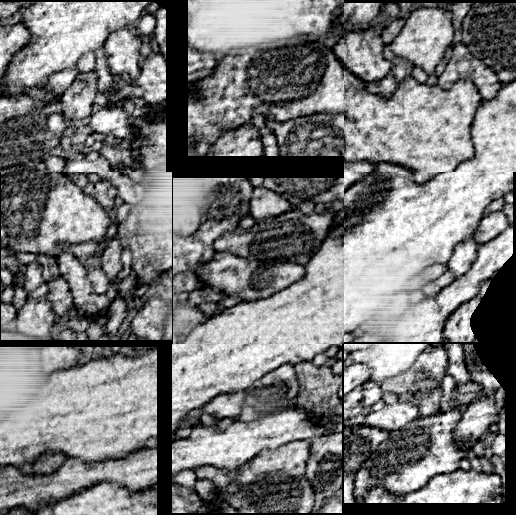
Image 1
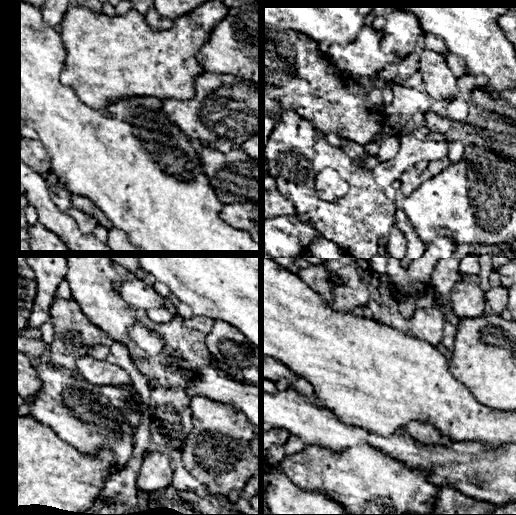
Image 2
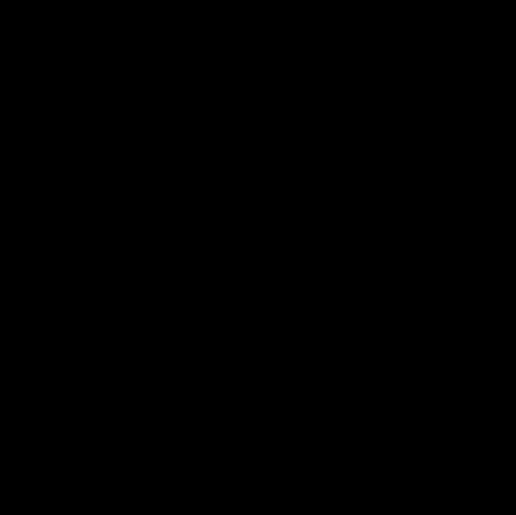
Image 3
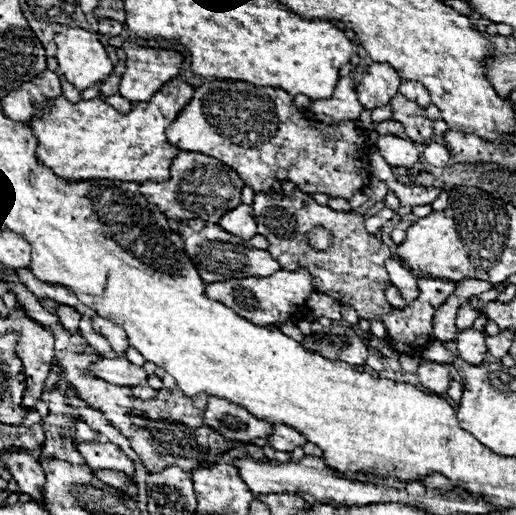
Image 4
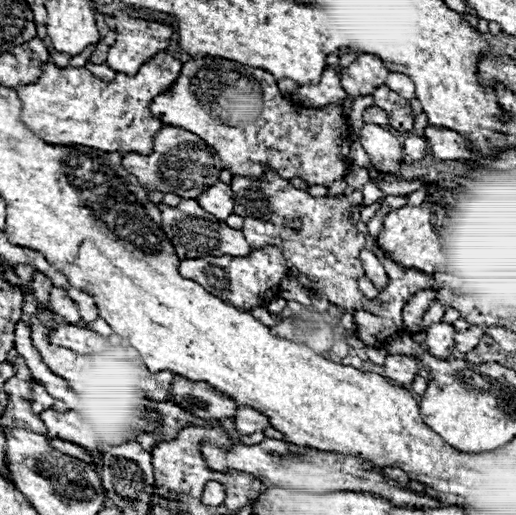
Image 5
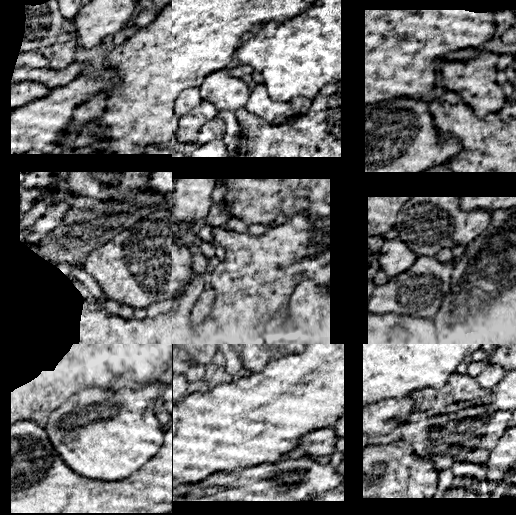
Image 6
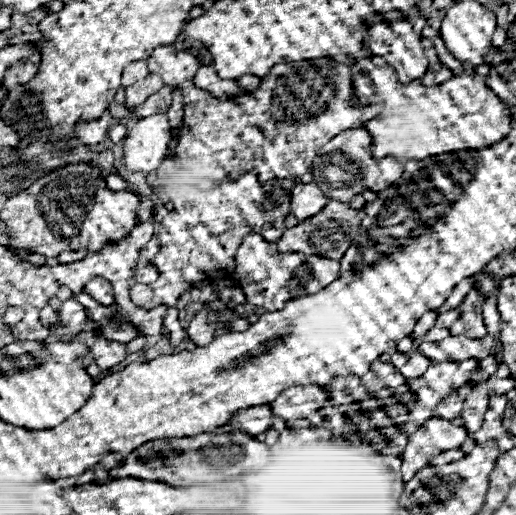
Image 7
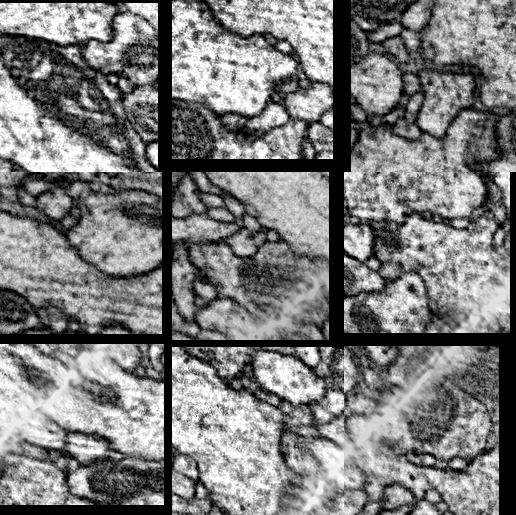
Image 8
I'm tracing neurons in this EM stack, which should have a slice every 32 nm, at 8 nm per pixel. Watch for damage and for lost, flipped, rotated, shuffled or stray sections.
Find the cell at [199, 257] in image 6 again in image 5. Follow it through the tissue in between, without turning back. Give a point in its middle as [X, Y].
[375, 225]

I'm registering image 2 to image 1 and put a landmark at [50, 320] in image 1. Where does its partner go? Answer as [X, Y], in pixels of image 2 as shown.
[450, 301]

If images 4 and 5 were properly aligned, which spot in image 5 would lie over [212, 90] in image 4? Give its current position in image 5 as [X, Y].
[198, 67]

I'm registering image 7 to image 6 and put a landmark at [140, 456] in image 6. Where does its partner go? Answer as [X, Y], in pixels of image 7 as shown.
[68, 408]

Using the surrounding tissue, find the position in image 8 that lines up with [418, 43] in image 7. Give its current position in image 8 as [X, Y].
[424, 98]

